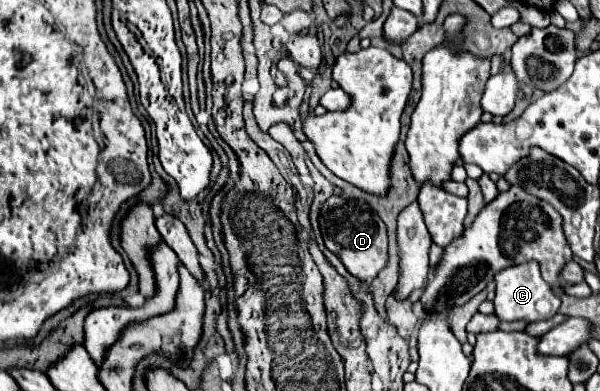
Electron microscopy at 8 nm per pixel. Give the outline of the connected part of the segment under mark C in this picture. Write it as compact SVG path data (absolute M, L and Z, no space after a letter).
M524 263L514 265L504 271L500 271L496 277L496 297L494 297L494 313L502 321L540 321L540 319L552 319L558 313L560 297L556 291L544 283L540 277L540 267L536 263Z

